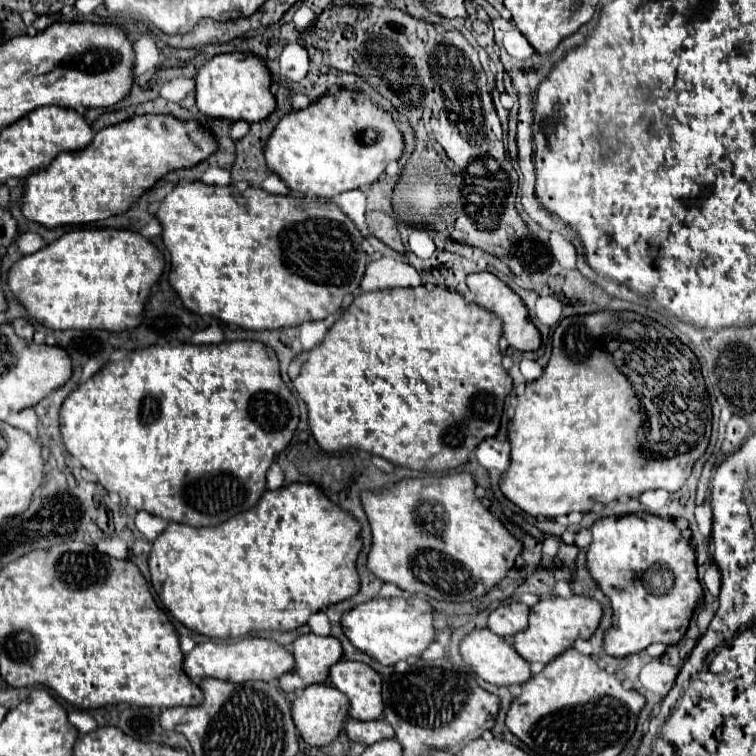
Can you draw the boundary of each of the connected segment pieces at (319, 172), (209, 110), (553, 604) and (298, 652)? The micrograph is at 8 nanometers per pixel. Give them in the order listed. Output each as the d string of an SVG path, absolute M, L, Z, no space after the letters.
M343 89L339 93L325 93L301 111L289 111L281 117L269 139L265 141L267 167L279 175L293 193L317 195L331 199L333 195L361 189L377 181L389 161L397 161L403 153L403 137L393 123L393 117L373 101L361 99L355 91Z
M227 53L207 61L195 77L195 105L213 119L227 121L263 121L275 109L275 97L269 91L271 79L265 63L251 53Z
M573 595L569 599L541 599L529 609L529 625L511 637L511 645L529 663L549 663L561 655L561 651L569 649L577 637L589 639L595 633L601 615L601 605L589 597Z
M313 633L301 635L293 641L293 671L279 677L279 687L285 693L297 693L313 683L323 683L329 667L343 655L341 643L335 637L317 637Z

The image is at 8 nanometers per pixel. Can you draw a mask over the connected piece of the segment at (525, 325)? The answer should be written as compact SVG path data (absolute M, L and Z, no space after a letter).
M487 271L469 275L467 285L469 285L469 291L475 293L475 303L479 307L495 313L503 321L503 337L509 341L509 347L519 349L519 351L537 351L539 349L541 335L539 335L537 327L529 321L527 307L523 305L519 295L515 295L501 279L497 279L493 273L487 273Z

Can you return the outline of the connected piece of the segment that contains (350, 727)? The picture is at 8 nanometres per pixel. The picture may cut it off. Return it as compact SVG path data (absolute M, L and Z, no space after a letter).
M349 719L345 723L345 735L349 737L349 741L373 745L375 741L391 739L393 737L393 729L389 727L389 723L385 723L385 719L373 719L373 721Z

